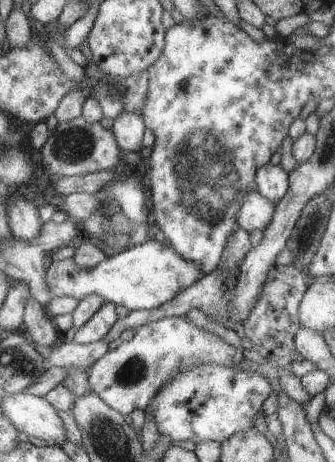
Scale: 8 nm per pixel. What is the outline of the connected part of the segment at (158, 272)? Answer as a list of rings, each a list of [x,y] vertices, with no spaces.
[[[161,239],[135,244],[123,252],[105,257],[93,268],[79,268],[71,258],[53,261],[47,267],[44,279],[51,296],[70,296],[79,301],[89,295],[97,295],[104,302],[134,311],[160,307],[183,289],[196,283],[203,275],[192,262],[178,257]]]

